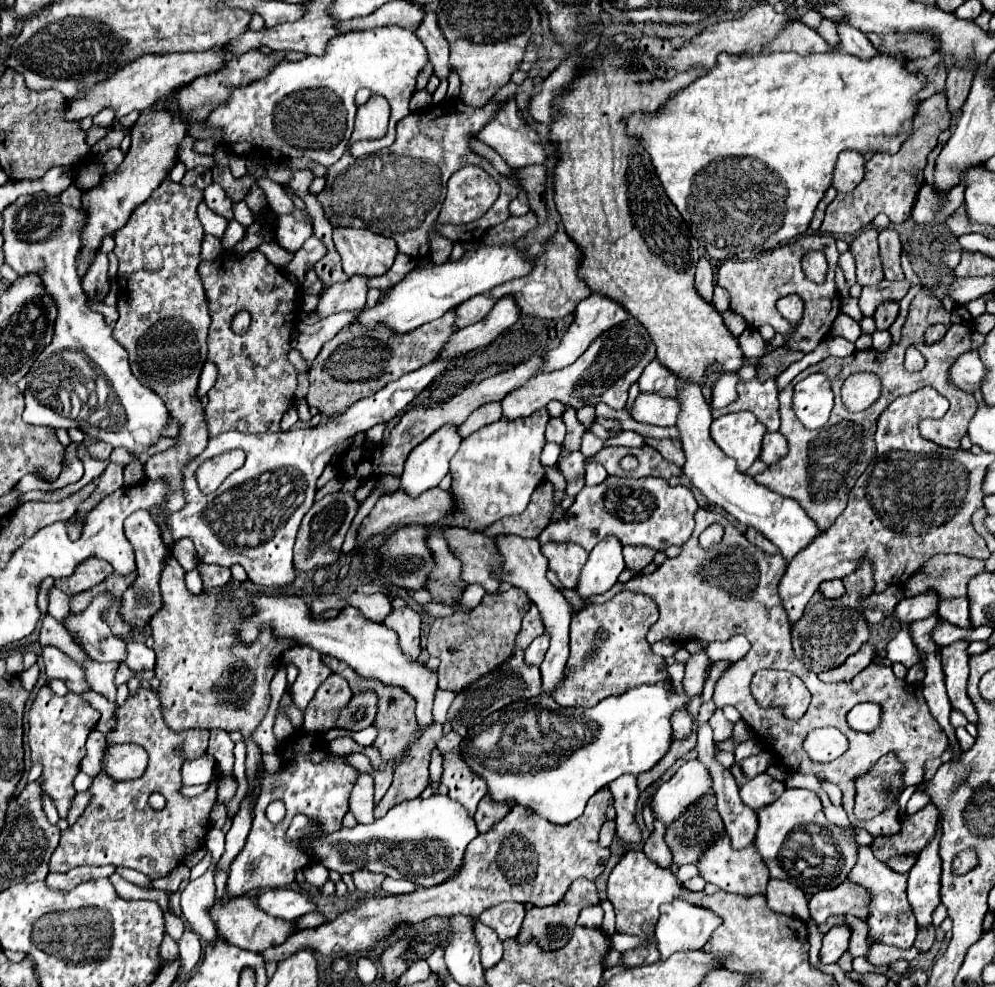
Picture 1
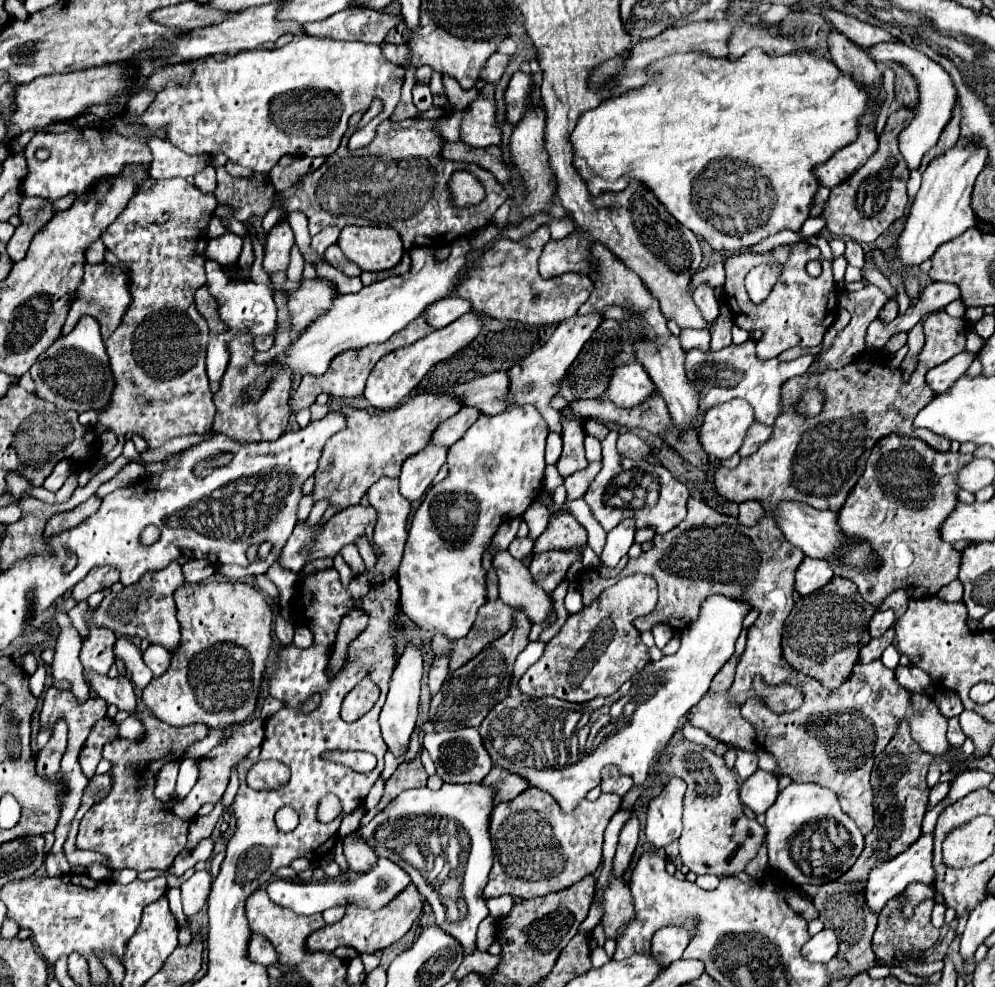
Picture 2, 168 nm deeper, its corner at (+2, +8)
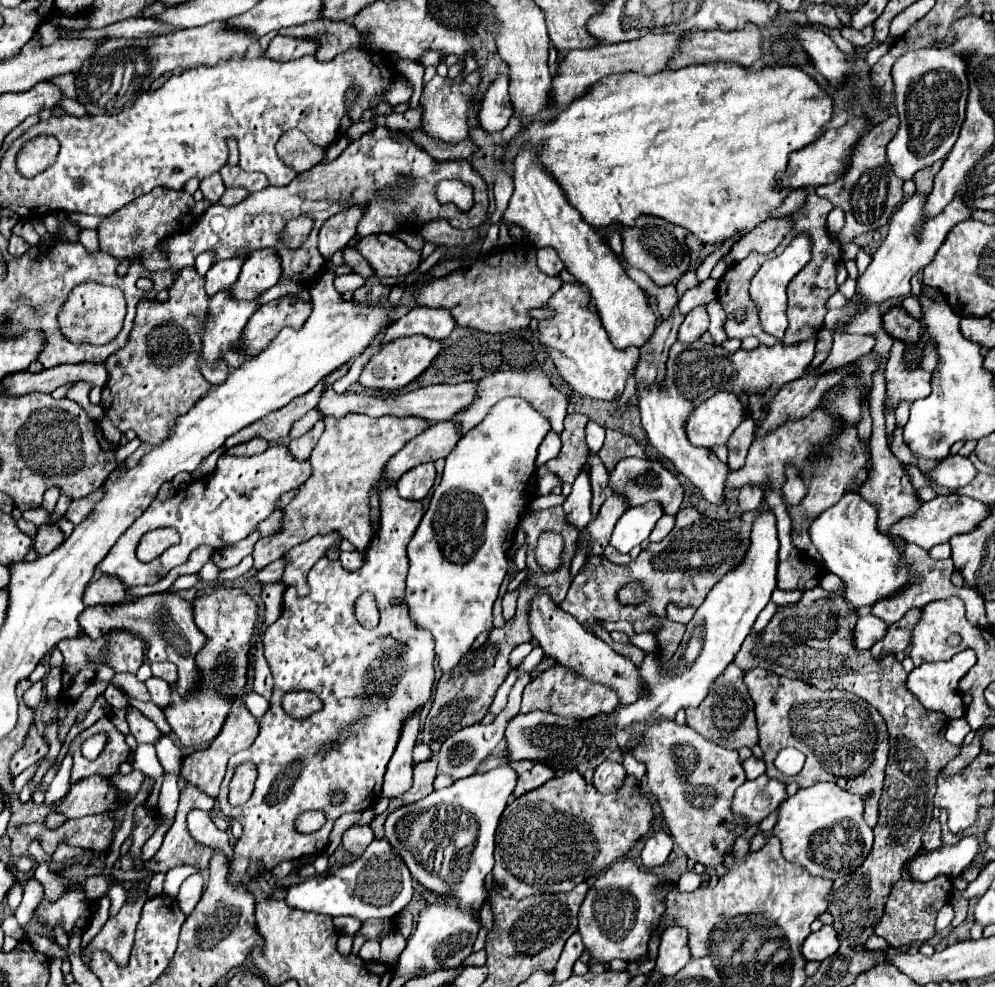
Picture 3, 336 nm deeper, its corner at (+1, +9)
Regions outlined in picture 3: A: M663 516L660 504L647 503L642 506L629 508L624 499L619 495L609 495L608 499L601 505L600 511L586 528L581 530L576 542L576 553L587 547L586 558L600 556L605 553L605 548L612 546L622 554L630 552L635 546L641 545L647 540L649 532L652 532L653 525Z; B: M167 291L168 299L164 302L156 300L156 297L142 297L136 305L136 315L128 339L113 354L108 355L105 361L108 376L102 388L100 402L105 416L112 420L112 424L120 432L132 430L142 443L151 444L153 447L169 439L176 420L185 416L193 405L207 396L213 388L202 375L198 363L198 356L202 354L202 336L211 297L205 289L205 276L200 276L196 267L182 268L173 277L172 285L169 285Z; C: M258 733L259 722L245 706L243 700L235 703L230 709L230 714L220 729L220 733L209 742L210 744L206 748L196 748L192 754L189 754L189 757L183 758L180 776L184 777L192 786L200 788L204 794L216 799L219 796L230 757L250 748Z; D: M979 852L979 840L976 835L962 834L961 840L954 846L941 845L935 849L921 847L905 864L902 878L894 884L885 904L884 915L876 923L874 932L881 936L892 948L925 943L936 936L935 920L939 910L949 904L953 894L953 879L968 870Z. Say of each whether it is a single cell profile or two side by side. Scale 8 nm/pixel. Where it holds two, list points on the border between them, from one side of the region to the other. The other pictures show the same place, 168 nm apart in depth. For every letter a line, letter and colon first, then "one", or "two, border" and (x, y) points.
A: two, border (628, 507), (616, 521), (608, 540), (609, 544)
B: one
C: one
D: two, border (904, 874), (914, 882), (927, 882), (941, 874), (952, 879)

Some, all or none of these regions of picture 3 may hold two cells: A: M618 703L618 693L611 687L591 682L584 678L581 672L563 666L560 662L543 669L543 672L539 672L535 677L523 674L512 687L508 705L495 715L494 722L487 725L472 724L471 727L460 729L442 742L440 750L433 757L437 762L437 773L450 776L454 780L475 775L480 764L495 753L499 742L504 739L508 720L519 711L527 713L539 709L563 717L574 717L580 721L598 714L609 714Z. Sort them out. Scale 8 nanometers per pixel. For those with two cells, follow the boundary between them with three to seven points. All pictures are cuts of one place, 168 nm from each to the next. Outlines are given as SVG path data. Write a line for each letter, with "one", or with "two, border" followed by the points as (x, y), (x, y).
A: two, border (532, 676), (525, 683), (522, 690), (519, 710)

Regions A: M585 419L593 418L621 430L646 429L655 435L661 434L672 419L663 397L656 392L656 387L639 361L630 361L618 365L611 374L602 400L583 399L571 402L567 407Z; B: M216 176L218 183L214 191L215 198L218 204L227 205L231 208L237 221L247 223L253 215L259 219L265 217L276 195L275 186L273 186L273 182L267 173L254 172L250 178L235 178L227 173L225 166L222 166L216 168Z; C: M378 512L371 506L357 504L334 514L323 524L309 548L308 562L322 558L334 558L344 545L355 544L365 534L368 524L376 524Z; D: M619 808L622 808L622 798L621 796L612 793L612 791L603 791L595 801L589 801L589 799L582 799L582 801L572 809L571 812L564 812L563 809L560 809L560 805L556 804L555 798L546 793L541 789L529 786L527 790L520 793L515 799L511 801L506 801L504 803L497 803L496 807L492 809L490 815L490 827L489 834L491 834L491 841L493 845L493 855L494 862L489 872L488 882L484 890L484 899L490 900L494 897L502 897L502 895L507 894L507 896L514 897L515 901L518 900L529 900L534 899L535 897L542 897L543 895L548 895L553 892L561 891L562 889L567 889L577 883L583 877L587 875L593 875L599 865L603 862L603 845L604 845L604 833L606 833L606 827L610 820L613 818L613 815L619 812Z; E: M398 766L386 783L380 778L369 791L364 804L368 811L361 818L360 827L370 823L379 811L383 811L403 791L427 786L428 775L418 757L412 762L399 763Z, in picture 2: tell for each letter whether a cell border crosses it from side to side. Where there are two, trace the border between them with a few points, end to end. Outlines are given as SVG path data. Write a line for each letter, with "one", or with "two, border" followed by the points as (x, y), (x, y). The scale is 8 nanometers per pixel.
A: two, border (656, 393), (633, 407), (619, 406), (604, 397)
B: one
C: one
D: one
E: two, border (385, 783), (382, 796), (376, 805), (368, 810)

